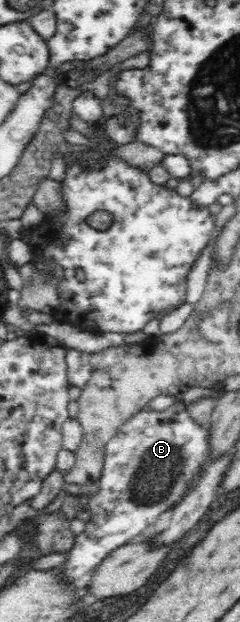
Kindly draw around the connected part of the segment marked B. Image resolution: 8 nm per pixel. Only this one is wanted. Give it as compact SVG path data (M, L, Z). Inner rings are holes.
M180 398L179 402L167 407L165 411L143 409L141 413L132 415L105 444L103 477L100 477L101 489L91 495L89 501L91 521L86 523L87 529L75 535L73 547L66 553L65 564L58 567L59 580L73 590L85 588L85 585L91 581L91 573L118 547L125 545L127 541L131 541L141 533L145 533L145 537L151 537L156 532L164 530L167 522L172 518L172 508L182 501L189 483L197 478L200 468L208 458L207 431L189 417Z

